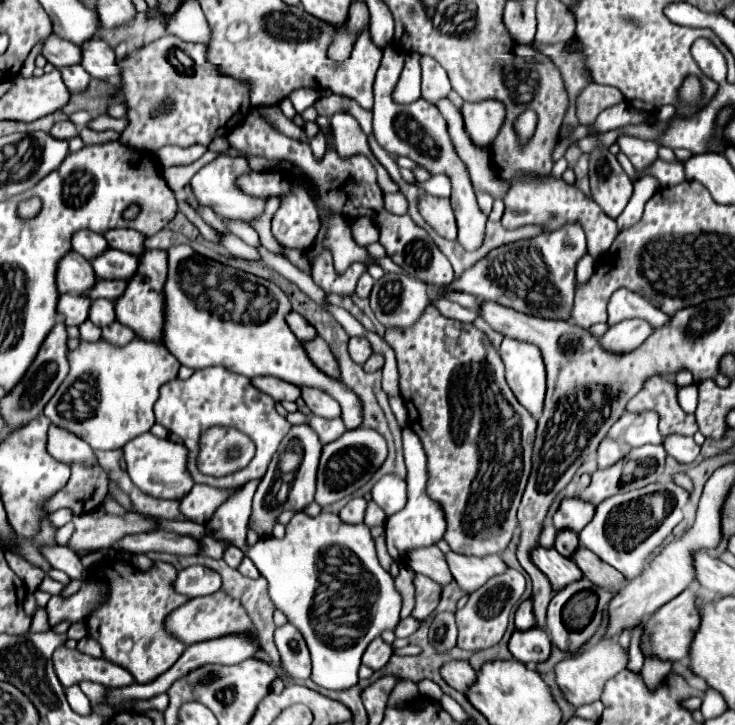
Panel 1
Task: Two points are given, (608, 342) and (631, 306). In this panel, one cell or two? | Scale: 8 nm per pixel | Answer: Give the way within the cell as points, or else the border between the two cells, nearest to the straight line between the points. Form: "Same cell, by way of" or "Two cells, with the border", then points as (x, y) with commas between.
Two cells, with the border (609, 326), (614, 326), (614, 324), (617, 324), (618, 322), (623, 322), (624, 320), (630, 318), (643, 318), (644, 320), (647, 320), (655, 329)

